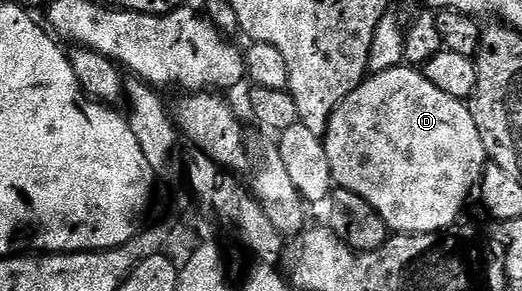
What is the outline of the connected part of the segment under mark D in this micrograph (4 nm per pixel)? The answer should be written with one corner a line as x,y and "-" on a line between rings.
401,65
383,71
377,75
369,74
364,82
350,93
336,107
336,112
328,121
328,131
322,136
326,157
330,161
330,173
333,184
344,191
349,191
352,195
357,195
357,200
363,201
367,206
373,207
382,217
382,221
388,226
389,232
401,235
421,235
422,233
434,233
435,231
447,231
457,222
460,210
464,207
464,202
468,199
468,194
477,190
478,184
486,170
486,156
482,137
478,133
478,125
474,125
471,106
463,99
450,97
450,93
442,93
435,85
430,85
430,81
425,77
423,70
412,65

